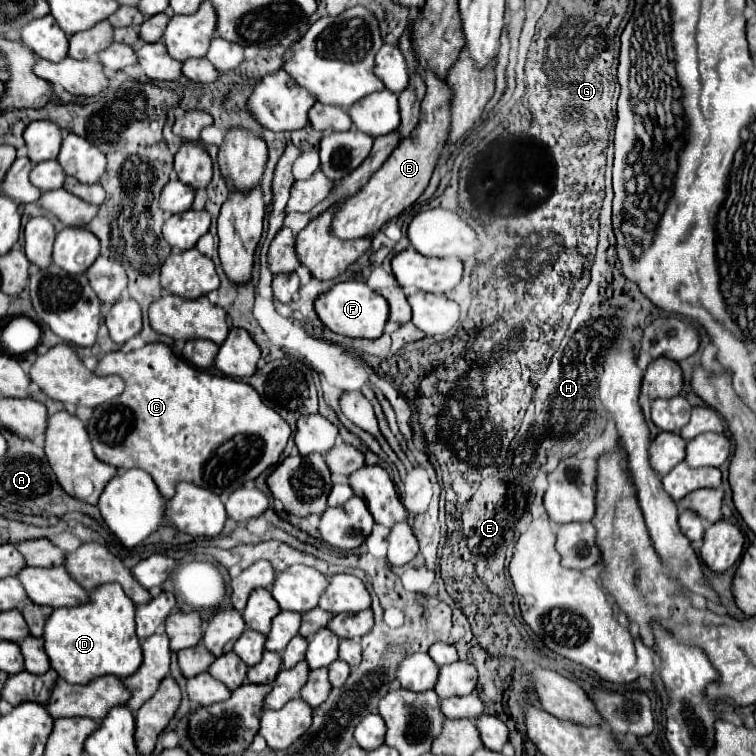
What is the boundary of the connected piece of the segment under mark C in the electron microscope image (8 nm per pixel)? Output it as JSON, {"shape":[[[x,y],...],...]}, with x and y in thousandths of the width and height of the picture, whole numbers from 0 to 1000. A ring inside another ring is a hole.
{"shape":[[[197,454],[173,467],[142,467],[134,472],[123,493],[157,496],[165,507],[165,517],[139,536],[128,536],[115,557],[115,573],[126,604],[155,620],[181,618],[194,623],[218,660],[231,655],[231,642],[237,636],[258,639],[300,660],[303,652],[329,636],[337,636],[348,623],[364,615],[385,575],[382,562],[369,552],[369,546],[348,536],[343,520],[337,520],[332,509],[261,488],[253,480],[231,472],[229,464],[216,454]]]}

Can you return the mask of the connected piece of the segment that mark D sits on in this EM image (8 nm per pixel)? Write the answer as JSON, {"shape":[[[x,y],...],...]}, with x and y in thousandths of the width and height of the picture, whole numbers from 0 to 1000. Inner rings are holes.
{"shape":[[[157,771],[128,776],[110,800],[73,806],[62,819],[57,845],[67,882],[89,903],[115,906],[136,893],[165,898],[176,893],[189,874],[187,851],[179,837],[179,798],[163,784]]]}

